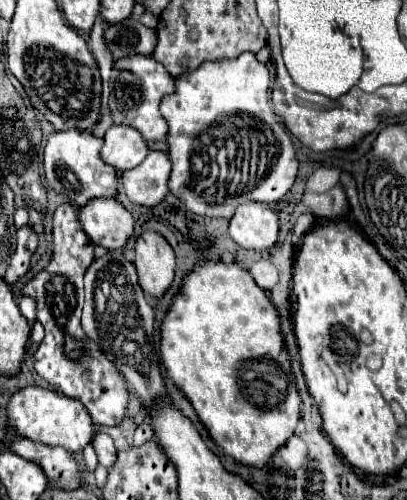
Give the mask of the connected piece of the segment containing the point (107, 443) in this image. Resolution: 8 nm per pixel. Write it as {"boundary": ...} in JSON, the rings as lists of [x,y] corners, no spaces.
{"boundary":[[[96,431],[96,435],[92,437],[92,445],[96,449],[96,455],[98,455],[98,461],[108,467],[112,465],[112,461],[116,459],[116,449],[114,449],[114,443],[110,439],[110,435],[102,433],[102,431]]]}

